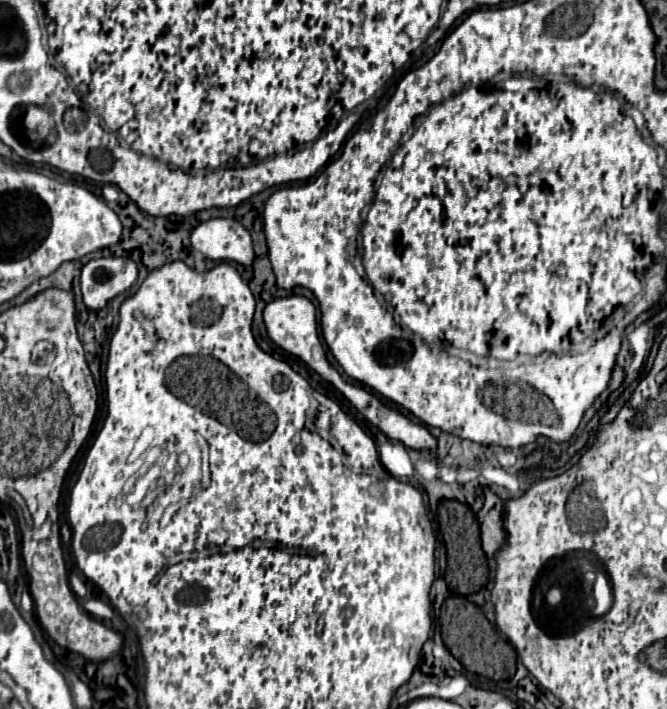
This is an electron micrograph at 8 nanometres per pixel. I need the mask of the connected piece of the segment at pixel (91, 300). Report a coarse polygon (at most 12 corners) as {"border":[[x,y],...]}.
{"border":[[130,257],[82,267],[82,299],[102,309],[138,279]]}

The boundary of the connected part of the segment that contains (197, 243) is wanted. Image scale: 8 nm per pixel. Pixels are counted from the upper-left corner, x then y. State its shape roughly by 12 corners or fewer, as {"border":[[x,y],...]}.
{"border":[[232,217],[194,227],[192,249],[250,265],[250,231]]}

